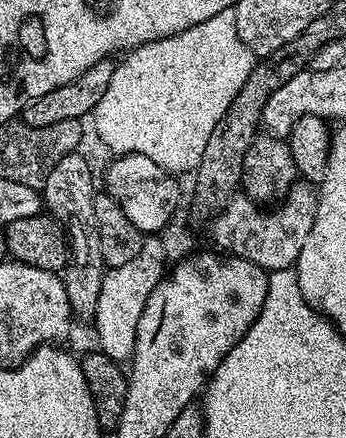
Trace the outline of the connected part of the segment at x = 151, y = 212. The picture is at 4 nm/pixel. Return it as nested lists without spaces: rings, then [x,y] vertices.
[[[122,153],[111,159],[114,160],[106,171],[105,194],[118,202],[120,209],[124,209],[124,217],[128,217],[138,231],[158,233],[178,207],[178,183],[174,180],[177,178],[143,155]]]

